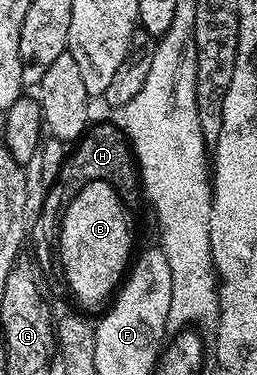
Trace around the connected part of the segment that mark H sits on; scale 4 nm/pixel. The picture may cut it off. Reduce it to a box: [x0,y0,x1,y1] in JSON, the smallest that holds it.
[33,122,141,263]

